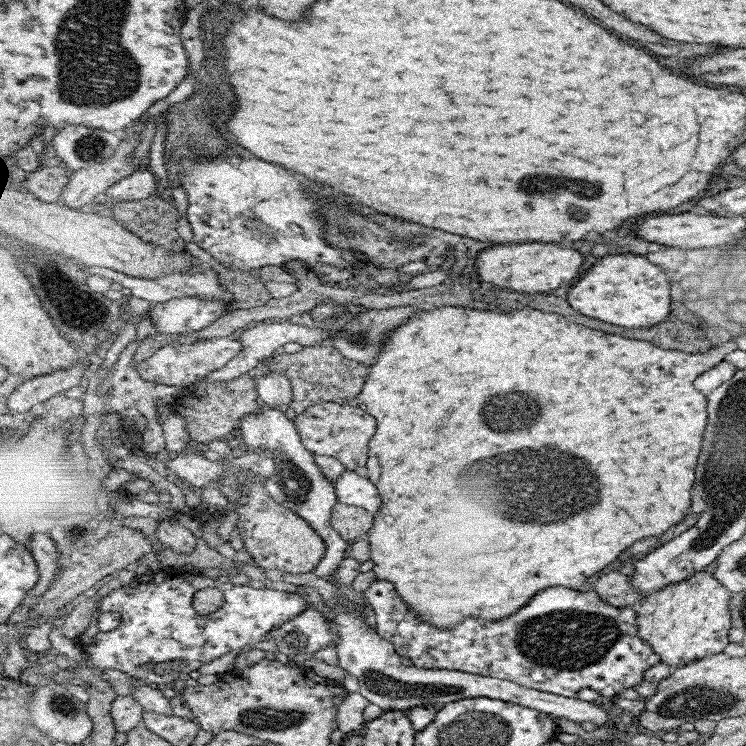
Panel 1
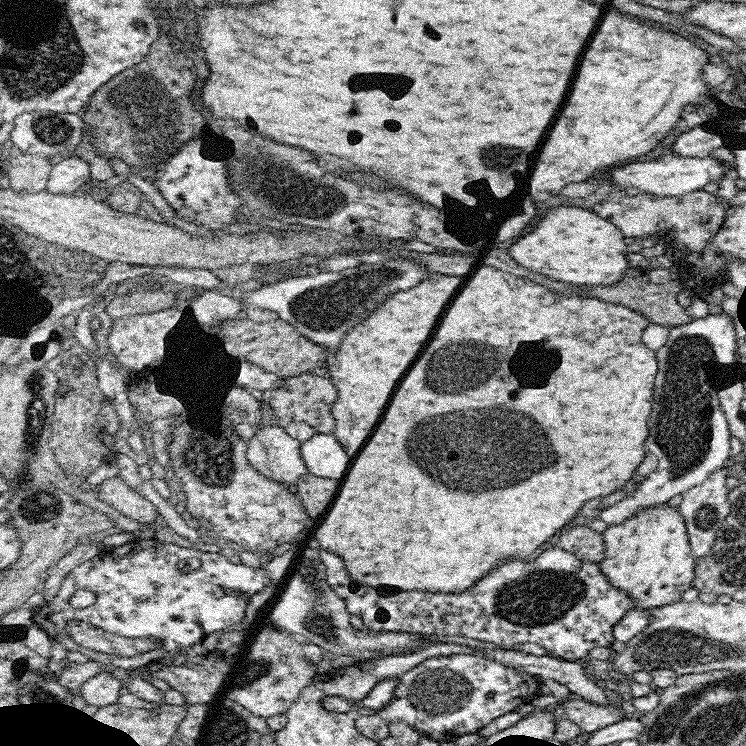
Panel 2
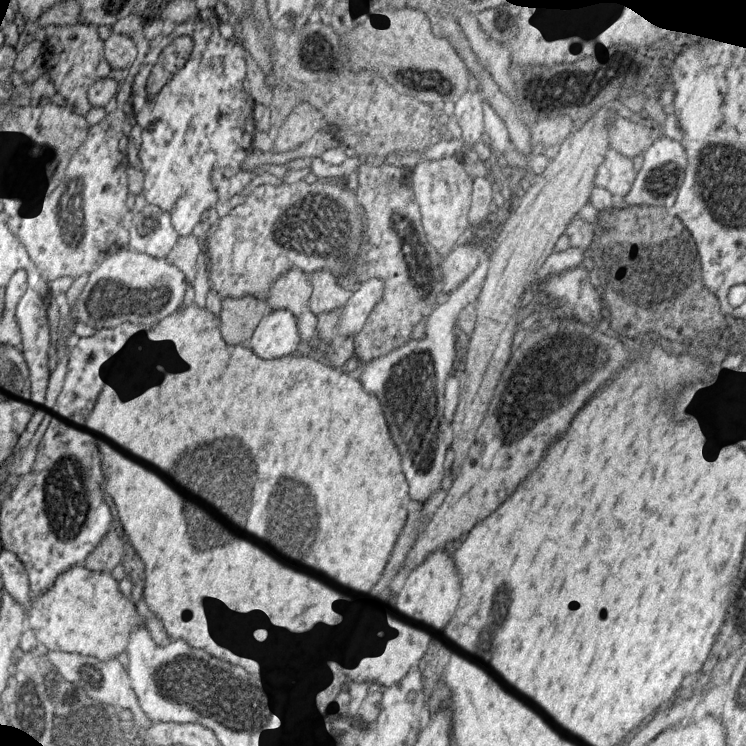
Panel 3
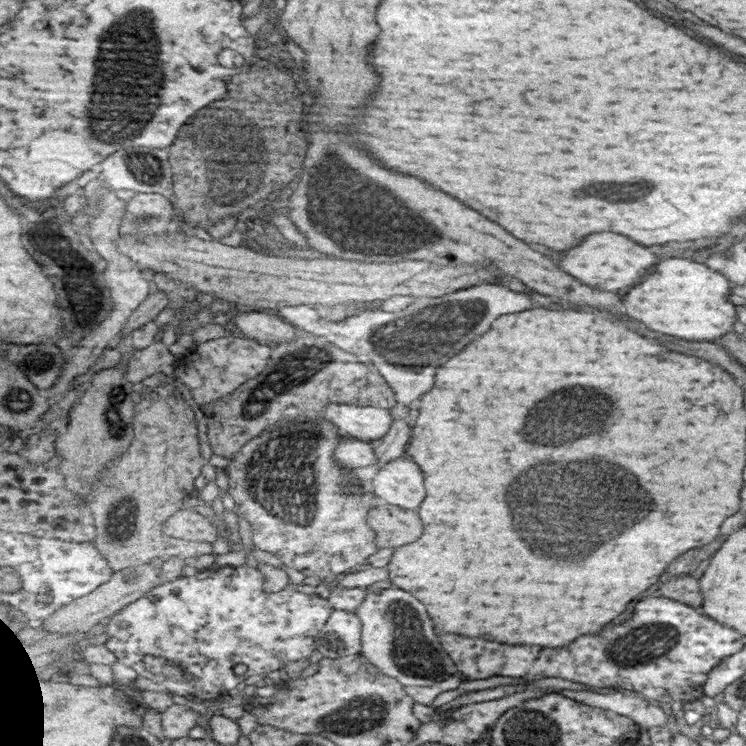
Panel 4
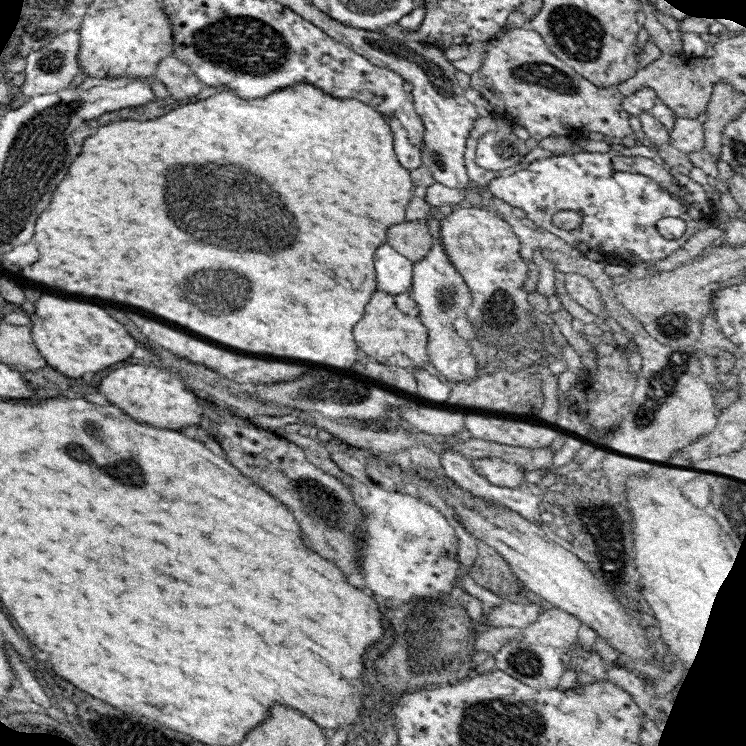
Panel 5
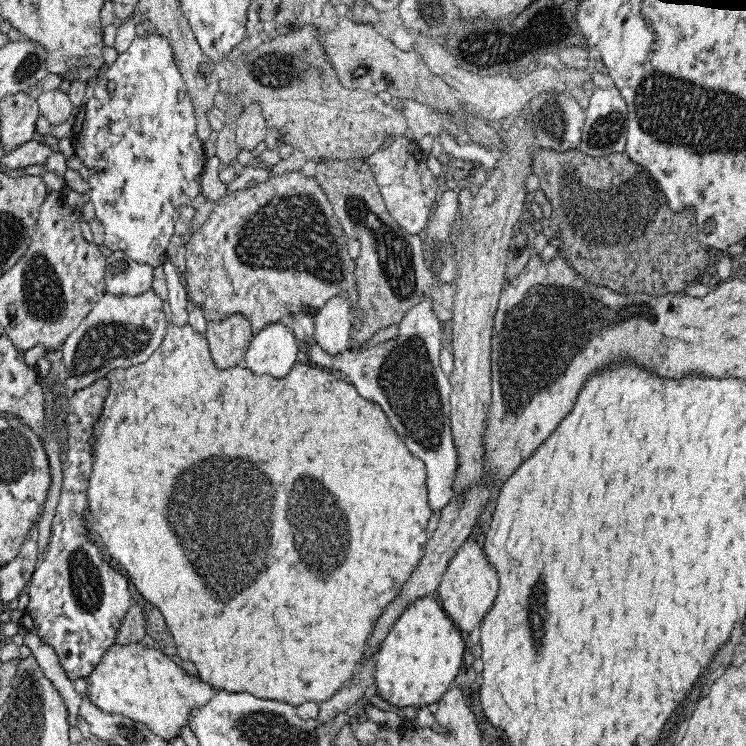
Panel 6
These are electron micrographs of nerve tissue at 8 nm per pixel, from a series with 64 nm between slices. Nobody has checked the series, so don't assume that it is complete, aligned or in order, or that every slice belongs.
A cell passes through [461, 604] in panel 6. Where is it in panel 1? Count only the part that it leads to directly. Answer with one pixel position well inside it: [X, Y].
[523, 267]

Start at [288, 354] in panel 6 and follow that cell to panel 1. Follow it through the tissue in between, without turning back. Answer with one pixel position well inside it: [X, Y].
[352, 488]

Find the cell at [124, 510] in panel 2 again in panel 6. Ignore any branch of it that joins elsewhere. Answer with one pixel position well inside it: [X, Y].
[251, 129]

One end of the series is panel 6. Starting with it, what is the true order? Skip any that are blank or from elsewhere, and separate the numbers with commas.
6, 4, 3, 2, 5, 1

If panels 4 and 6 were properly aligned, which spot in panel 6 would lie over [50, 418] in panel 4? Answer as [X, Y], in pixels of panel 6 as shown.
[369, 8]

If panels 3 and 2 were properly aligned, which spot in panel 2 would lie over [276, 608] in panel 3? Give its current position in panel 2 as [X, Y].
[590, 365]

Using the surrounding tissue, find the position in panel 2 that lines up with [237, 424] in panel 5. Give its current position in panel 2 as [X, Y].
[410, 237]

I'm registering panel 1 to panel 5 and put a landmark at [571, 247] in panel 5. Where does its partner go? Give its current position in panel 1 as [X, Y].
[198, 570]

